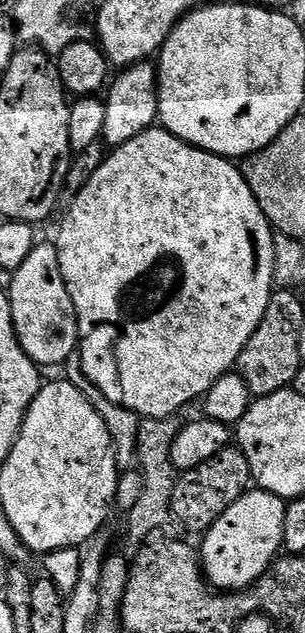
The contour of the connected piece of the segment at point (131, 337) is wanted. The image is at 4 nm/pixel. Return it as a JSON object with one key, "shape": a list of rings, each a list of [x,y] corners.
{"shape":[[[151,128],[145,130],[140,136],[136,136],[132,140],[128,140],[125,144],[117,147],[105,159],[105,162],[96,171],[82,190],[77,191],[73,195],[74,203],[70,206],[70,211],[66,214],[66,219],[62,222],[62,231],[56,238],[56,245],[59,252],[60,268],[63,270],[64,280],[66,281],[68,292],[71,294],[72,303],[75,305],[75,312],[78,314],[78,325],[81,326],[81,333],[84,337],[80,342],[80,355],[82,354],[82,370],[86,373],[86,378],[111,402],[114,406],[123,406],[126,410],[131,410],[134,414],[139,414],[139,419],[146,418],[168,418],[177,415],[181,406],[189,404],[193,398],[201,399],[210,391],[212,384],[216,384],[216,380],[220,380],[220,376],[231,373],[235,369],[238,358],[242,349],[252,340],[253,334],[260,328],[261,322],[265,318],[271,296],[276,291],[275,263],[274,263],[274,240],[276,231],[271,226],[268,219],[264,216],[264,212],[260,208],[260,204],[256,204],[256,196],[252,196],[252,188],[248,188],[248,184],[244,180],[241,169],[231,159],[221,158],[218,154],[210,154],[206,150],[201,150],[195,146],[189,146],[187,142],[181,142],[175,134],[170,134],[165,128]]]}

